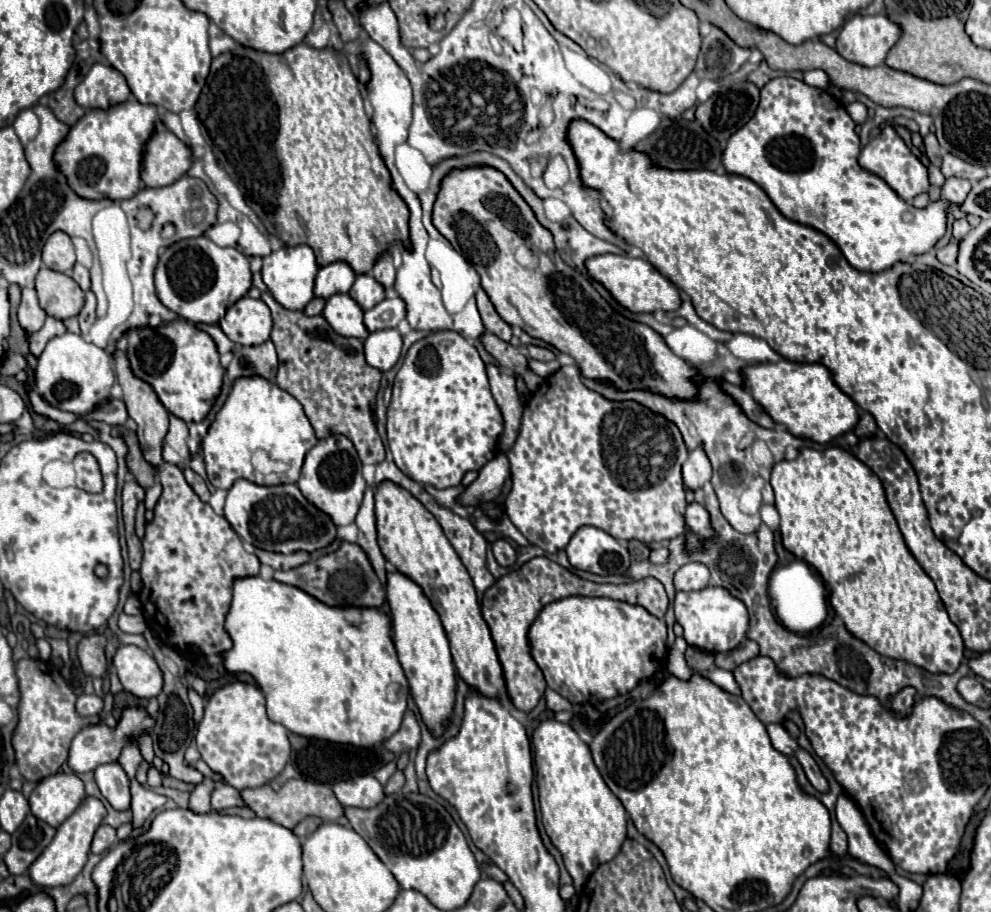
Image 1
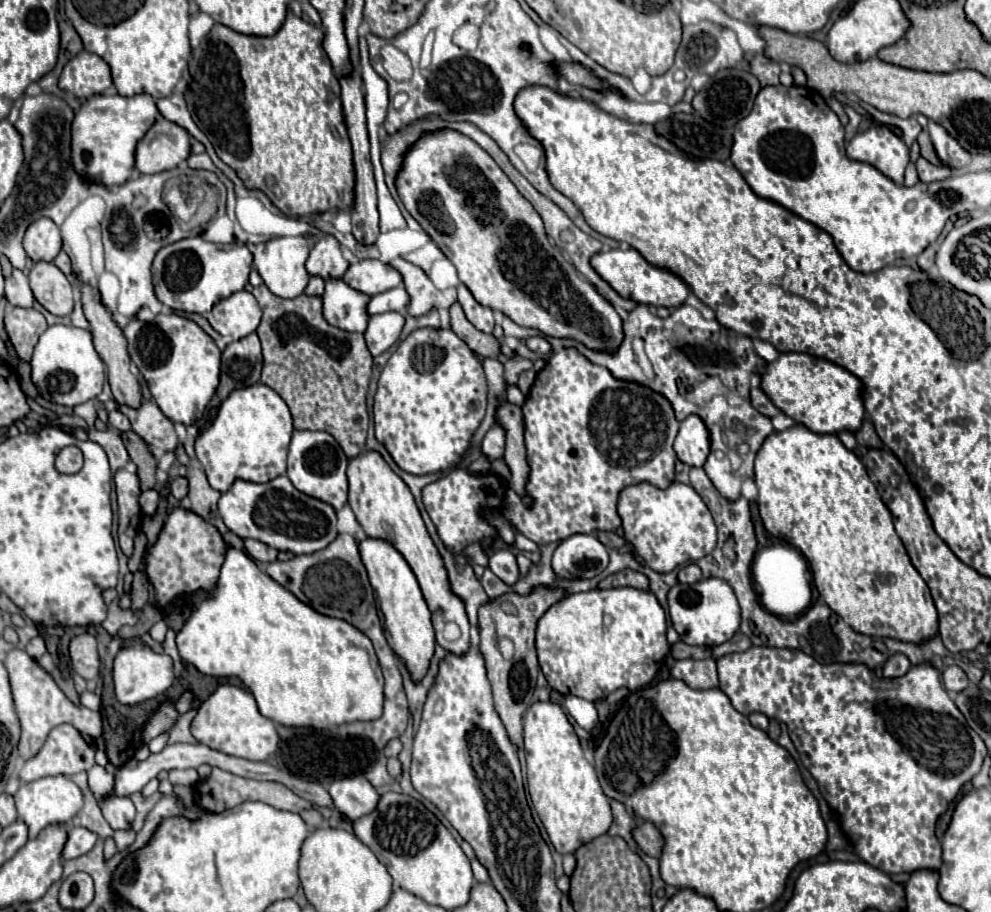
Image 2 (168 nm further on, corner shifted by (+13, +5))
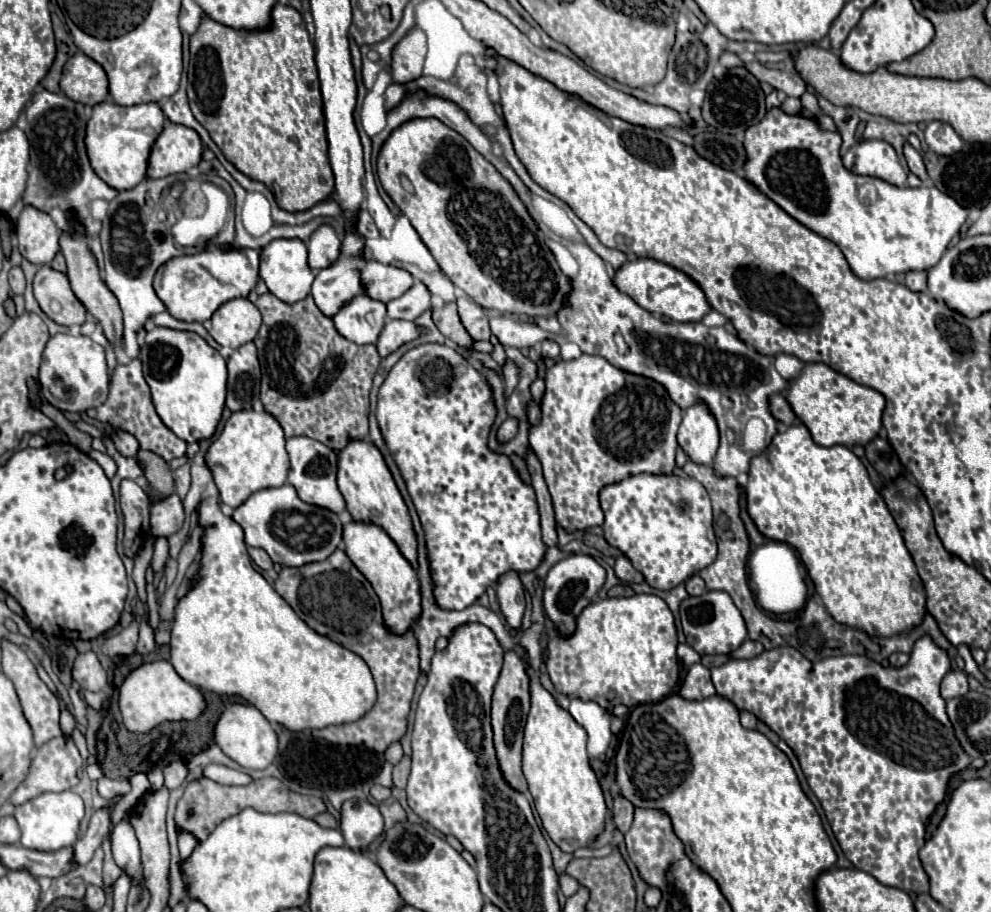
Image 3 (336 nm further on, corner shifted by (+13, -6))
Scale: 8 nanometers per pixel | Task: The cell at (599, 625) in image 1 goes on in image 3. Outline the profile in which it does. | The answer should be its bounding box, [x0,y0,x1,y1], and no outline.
[547,594,679,710]

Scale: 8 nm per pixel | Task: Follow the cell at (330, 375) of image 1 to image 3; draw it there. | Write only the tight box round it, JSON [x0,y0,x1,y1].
[253,294,381,452]

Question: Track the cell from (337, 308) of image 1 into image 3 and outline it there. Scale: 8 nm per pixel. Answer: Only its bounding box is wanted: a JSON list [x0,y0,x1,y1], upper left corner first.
[333,294,387,344]

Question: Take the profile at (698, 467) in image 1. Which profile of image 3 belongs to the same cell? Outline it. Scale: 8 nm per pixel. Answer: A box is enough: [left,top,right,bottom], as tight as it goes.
[677,404,719,466]

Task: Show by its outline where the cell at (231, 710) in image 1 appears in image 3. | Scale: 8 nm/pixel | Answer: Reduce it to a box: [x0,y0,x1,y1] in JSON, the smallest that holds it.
[213,704,277,770]

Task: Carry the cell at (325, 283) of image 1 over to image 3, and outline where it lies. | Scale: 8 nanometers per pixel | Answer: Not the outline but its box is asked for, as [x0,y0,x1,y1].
[309,226,341,270]

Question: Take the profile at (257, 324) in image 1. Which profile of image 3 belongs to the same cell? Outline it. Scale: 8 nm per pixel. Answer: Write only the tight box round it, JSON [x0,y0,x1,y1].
[209,298,261,348]

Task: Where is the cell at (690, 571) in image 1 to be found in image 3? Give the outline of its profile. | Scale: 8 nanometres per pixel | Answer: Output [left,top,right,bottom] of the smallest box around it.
[685,576,705,596]

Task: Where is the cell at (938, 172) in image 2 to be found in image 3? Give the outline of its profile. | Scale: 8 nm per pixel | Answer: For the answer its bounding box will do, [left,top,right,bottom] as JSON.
[905,144,929,182]

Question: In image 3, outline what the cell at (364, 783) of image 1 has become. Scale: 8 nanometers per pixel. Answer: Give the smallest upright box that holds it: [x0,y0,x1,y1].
[341,798,383,850]

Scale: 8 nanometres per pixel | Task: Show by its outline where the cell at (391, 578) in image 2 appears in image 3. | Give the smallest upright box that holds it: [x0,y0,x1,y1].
[343,522,421,634]

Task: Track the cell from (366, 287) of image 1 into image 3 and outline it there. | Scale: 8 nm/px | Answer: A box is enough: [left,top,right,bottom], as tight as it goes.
[361,260,413,304]

